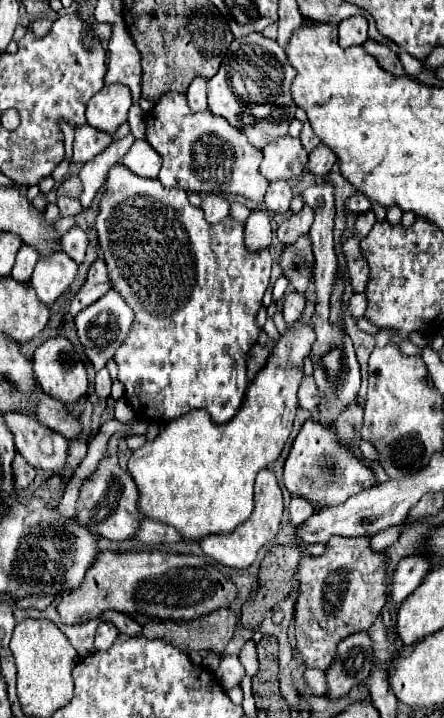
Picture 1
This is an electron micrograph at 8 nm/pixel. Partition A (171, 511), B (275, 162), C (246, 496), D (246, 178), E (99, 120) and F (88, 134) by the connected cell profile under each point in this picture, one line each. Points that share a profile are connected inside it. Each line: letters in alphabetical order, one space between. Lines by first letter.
A C
B
D
E
F

